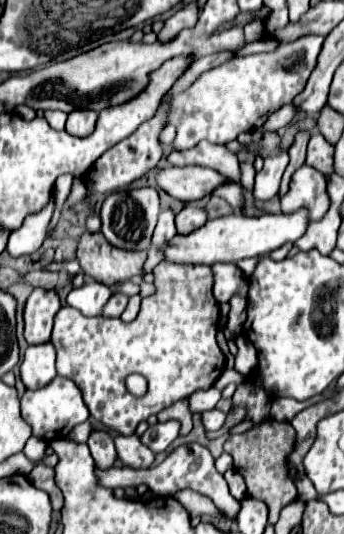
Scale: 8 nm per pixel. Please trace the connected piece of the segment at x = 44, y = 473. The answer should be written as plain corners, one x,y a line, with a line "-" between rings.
37,465
31,473
29,473
29,479
39,487
39,489
45,489
49,495
61,495
57,493
57,487
55,487
55,481
53,481
53,467
47,467
47,465

